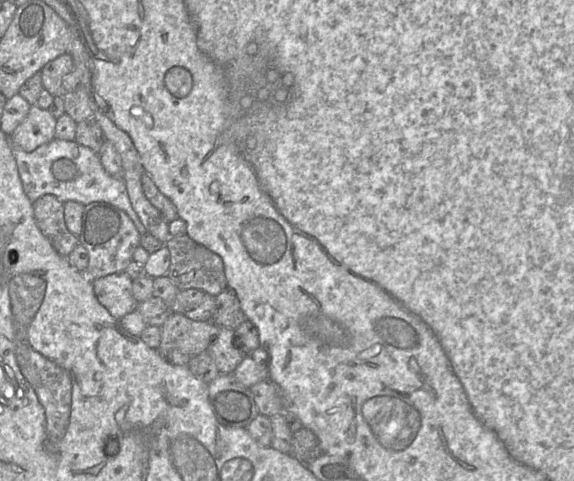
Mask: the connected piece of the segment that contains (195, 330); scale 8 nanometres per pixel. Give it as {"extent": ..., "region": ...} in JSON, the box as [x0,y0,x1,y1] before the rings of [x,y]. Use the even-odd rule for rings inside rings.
{"extent":[156,313,219,365],"region":[[[173,313],[159,328],[161,340],[156,350],[172,365],[187,365],[190,359],[205,352],[219,330],[219,327],[212,321],[196,321],[179,313]]]}

